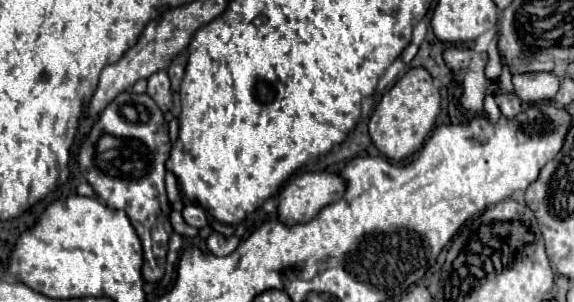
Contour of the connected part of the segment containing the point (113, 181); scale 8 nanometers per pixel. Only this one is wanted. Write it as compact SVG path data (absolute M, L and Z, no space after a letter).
M122 92L112 100L106 110L100 114L98 122L92 126L90 134L80 146L78 152L78 166L82 176L88 180L88 184L94 188L96 196L106 202L108 208L124 208L140 242L144 248L144 264L142 264L142 276L146 282L158 282L164 276L164 264L166 264L166 250L168 250L168 238L172 234L170 226L170 204L164 190L164 162L170 154L170 138L168 138L168 124L164 120L164 114L160 112L158 104L148 94L136 94L136 92Z

